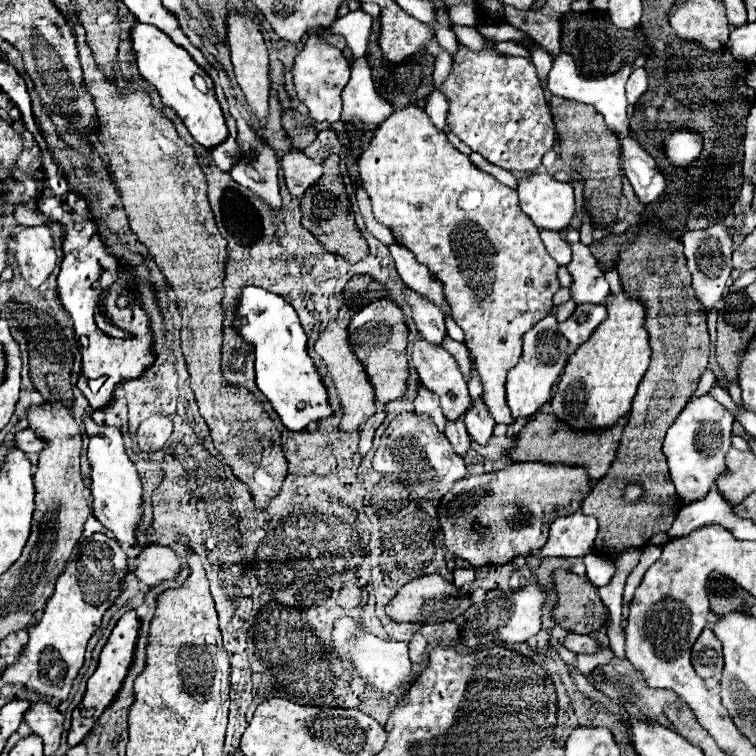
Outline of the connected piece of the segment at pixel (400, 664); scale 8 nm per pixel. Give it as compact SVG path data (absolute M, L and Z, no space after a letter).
M338 616L334 620L334 648L340 652L340 664L348 670L356 668L356 674L372 688L382 694L396 694L408 682L414 682L416 674L412 670L412 662L408 658L408 644L398 640L382 640L364 628L358 628L356 620L350 616Z

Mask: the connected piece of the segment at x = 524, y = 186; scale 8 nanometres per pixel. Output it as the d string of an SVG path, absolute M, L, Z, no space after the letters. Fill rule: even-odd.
M528 174L518 180L522 212L542 230L562 232L574 218L574 190L550 174Z

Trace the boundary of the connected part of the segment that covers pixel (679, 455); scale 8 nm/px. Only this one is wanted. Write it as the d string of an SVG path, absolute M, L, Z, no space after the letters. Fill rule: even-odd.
M706 394L700 398L692 398L680 412L676 422L670 426L662 444L662 452L668 460L670 478L676 488L676 494L684 502L706 498L714 482L724 474L724 456L730 448L732 422L734 414Z

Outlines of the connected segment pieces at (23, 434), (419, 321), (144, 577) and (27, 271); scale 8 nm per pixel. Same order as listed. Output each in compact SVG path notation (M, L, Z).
M30 428L20 430L14 440L16 440L16 448L20 448L20 450L26 452L26 454L30 454L30 452L40 452L40 450L42 450L42 440L40 440Z
M408 286L402 292L410 304L412 320L416 324L418 332L428 342L442 344L442 338L446 336L446 328L444 328L444 314L440 312L440 308L436 308L436 304L428 304L428 300L424 300L424 296L418 296Z
M144 546L138 554L138 568L134 570L136 578L146 586L160 584L162 580L172 580L180 572L178 556L164 546Z
M46 226L22 228L12 236L16 242L14 258L18 262L20 276L28 286L38 288L56 266L56 252L52 234Z

